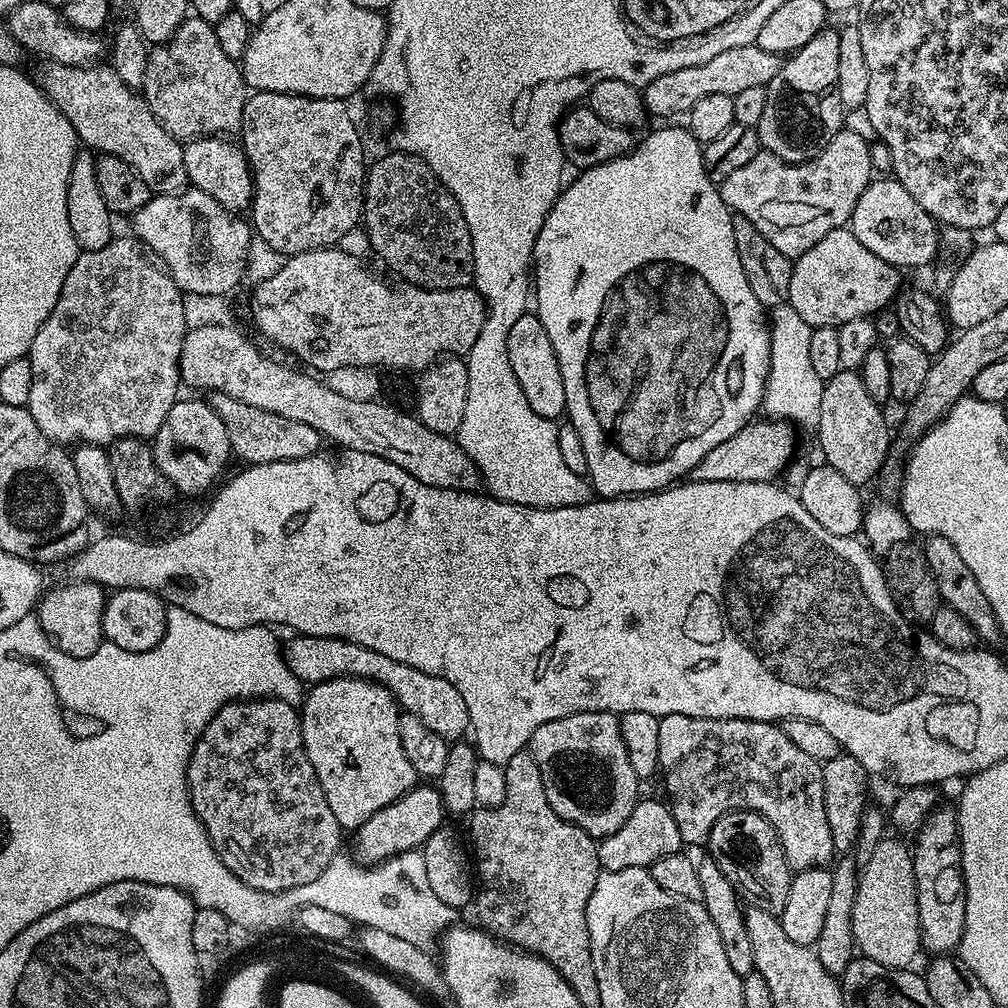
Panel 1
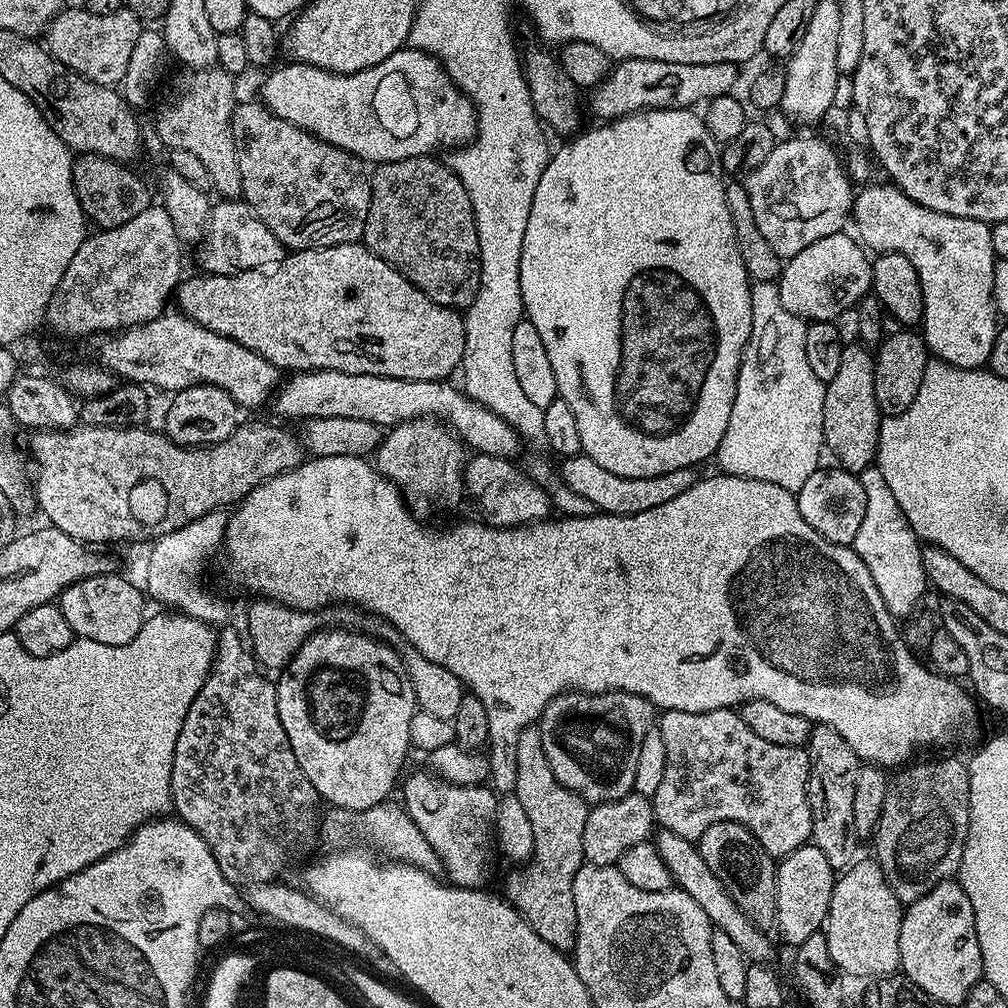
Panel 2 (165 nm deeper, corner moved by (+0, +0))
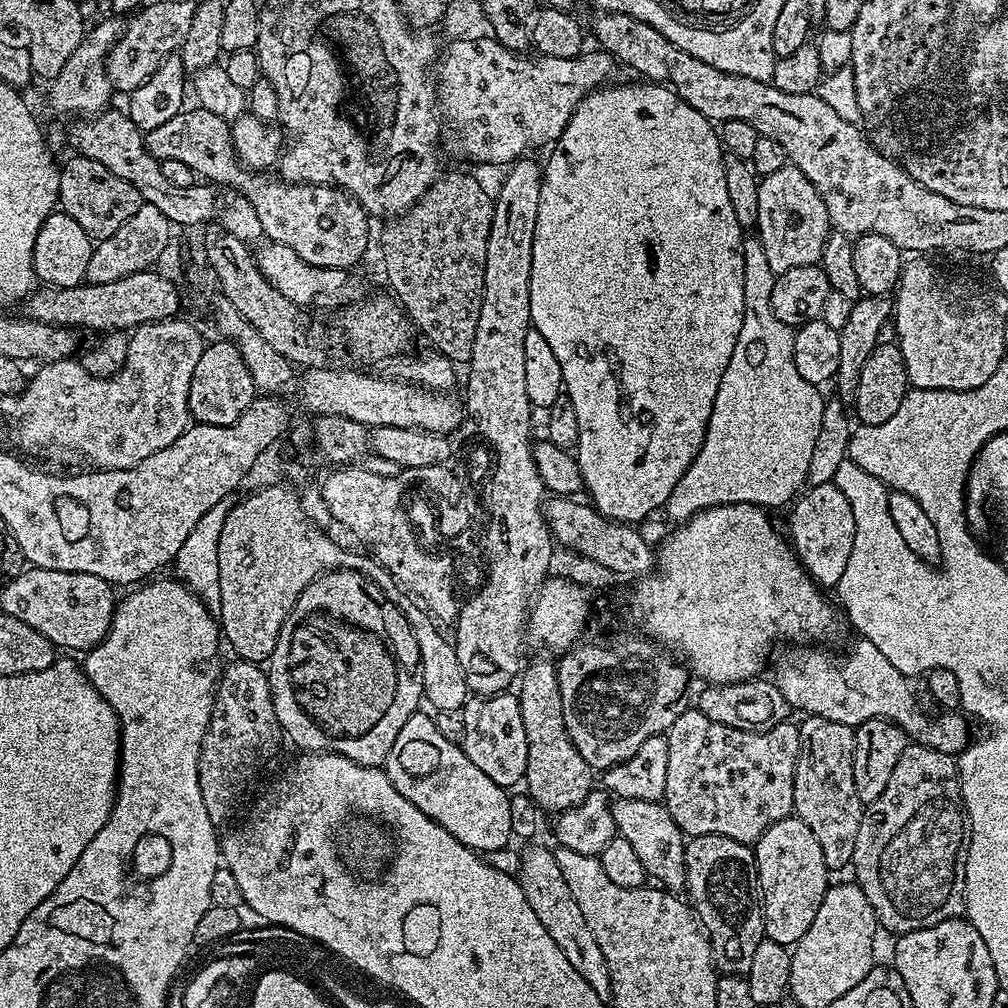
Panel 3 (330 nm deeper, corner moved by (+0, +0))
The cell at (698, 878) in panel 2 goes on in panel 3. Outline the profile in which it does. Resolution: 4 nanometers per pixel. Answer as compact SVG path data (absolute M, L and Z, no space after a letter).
M617 799L613 805L618 835L626 838L630 846L638 854L642 866L646 866L649 877L659 887L673 893L683 893L689 883L684 849L686 837L680 827L670 818L668 809L660 802L638 802L637 800Z

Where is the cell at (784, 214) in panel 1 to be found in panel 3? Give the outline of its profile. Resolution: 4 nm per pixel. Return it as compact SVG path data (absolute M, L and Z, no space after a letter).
M785 166L782 170L774 170L774 174L760 180L756 228L760 245L766 250L766 259L770 261L770 270L774 270L777 274L794 270L798 266L816 264L821 259L824 245L830 237L828 211L819 188L812 183L810 177L801 168Z

